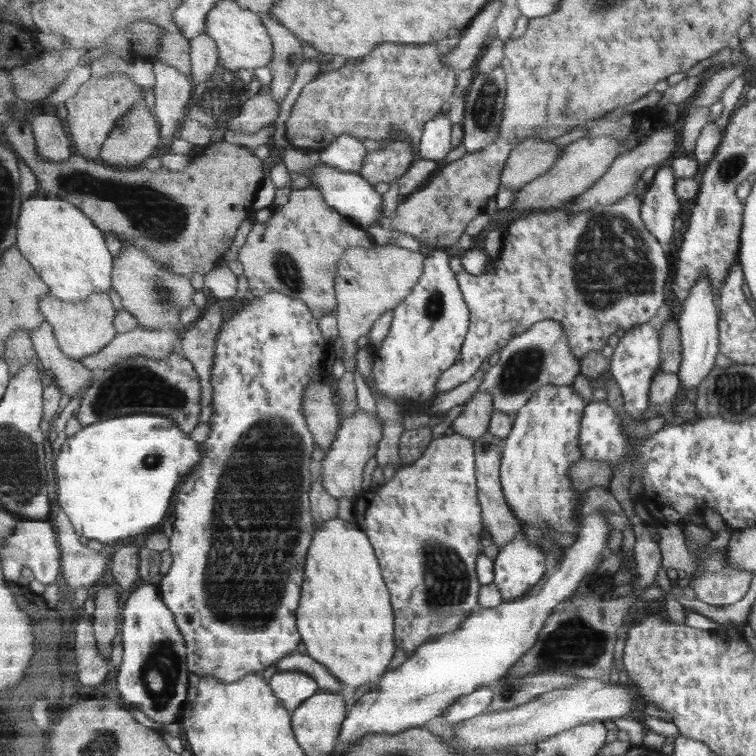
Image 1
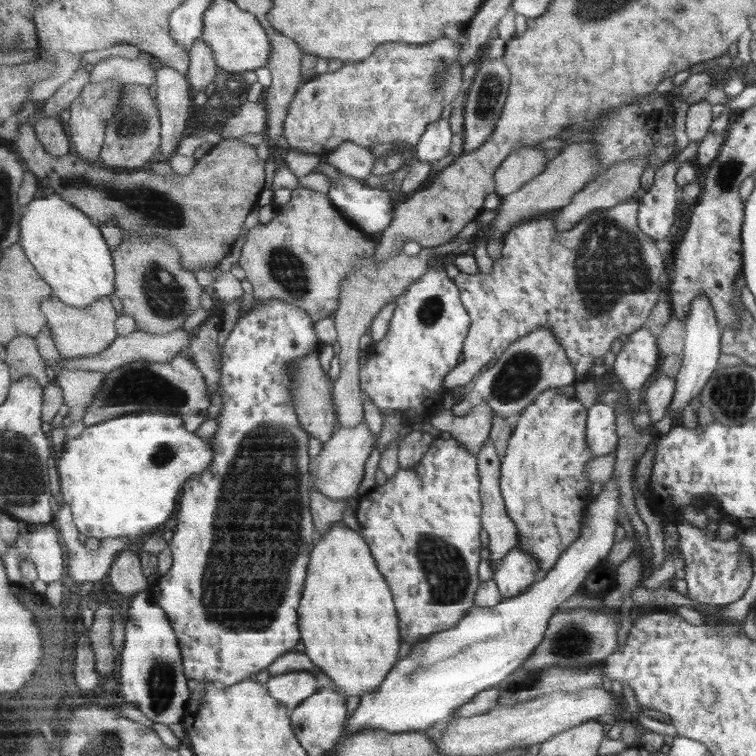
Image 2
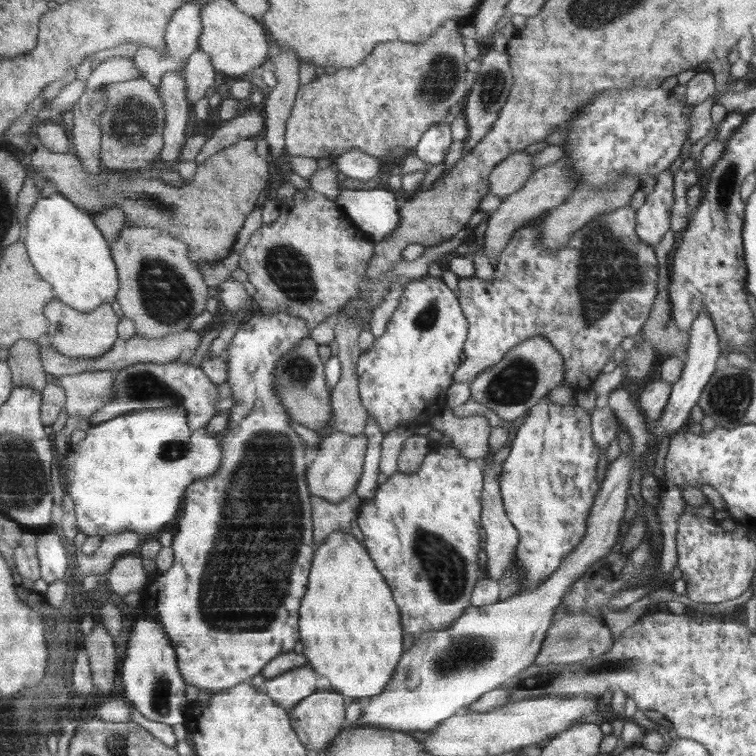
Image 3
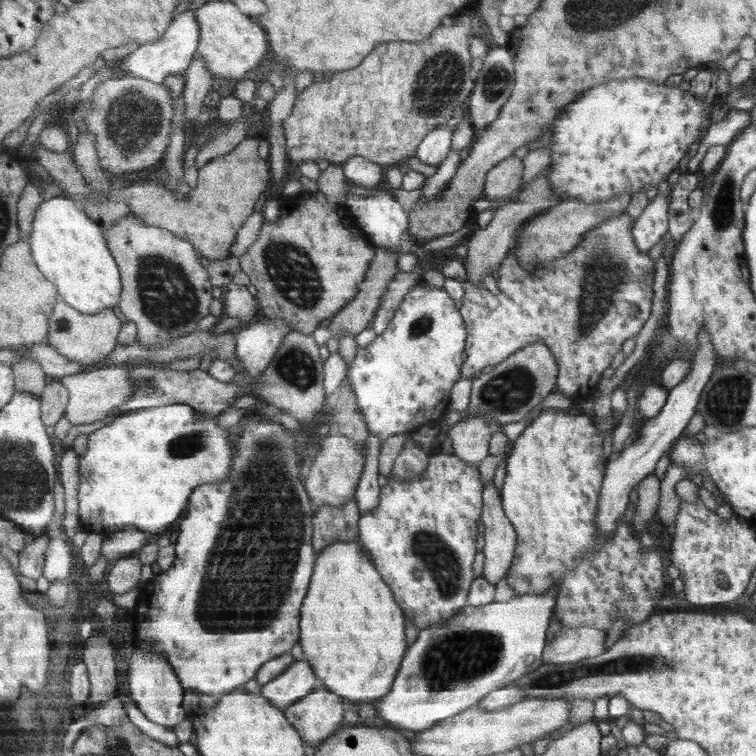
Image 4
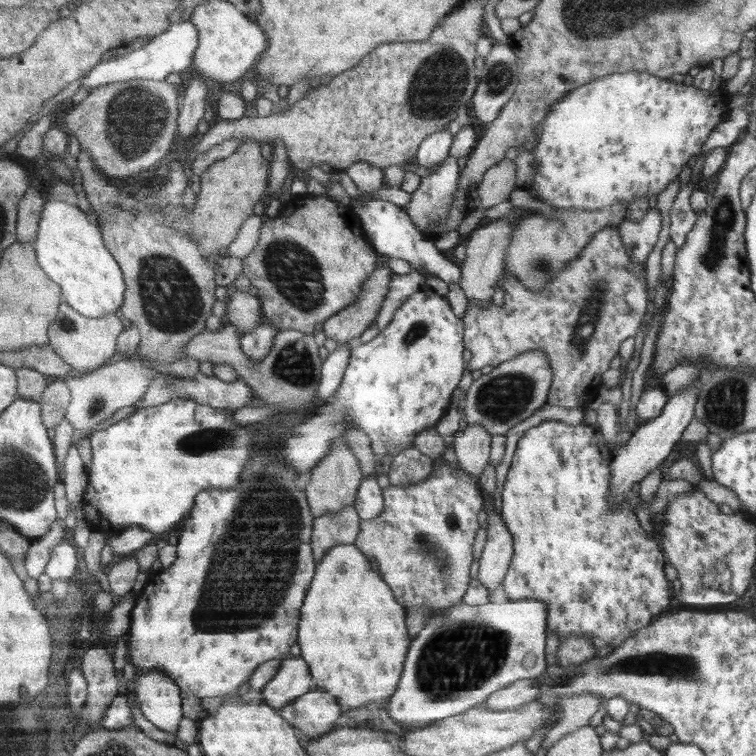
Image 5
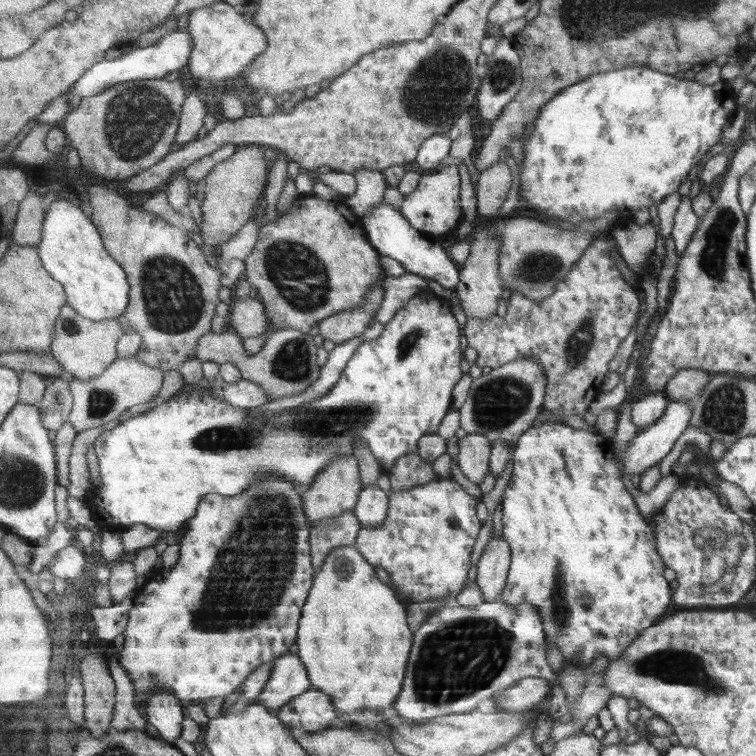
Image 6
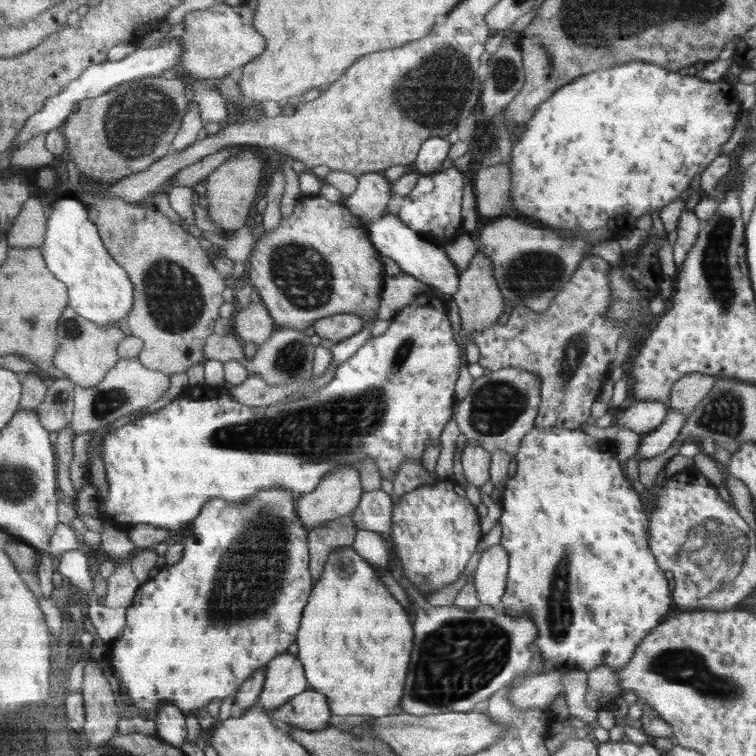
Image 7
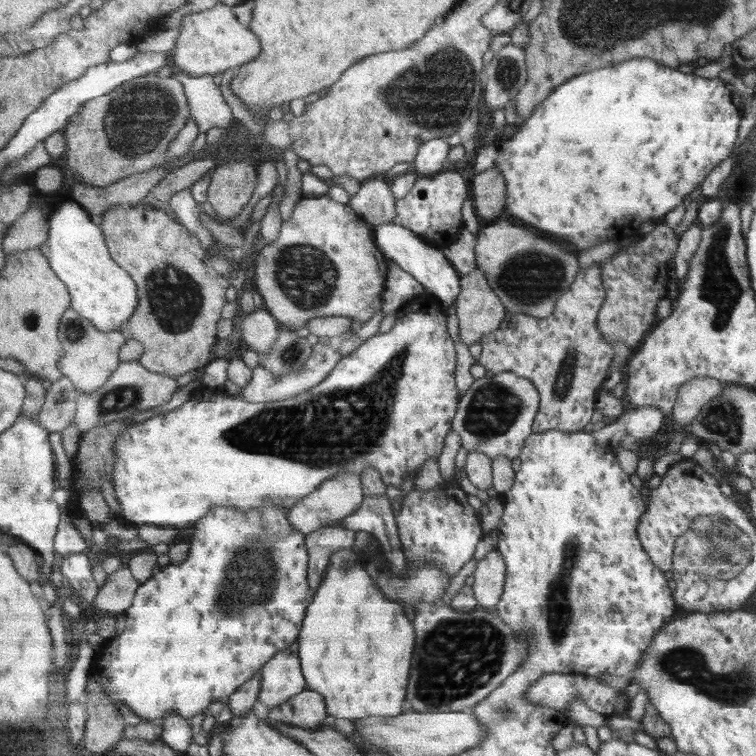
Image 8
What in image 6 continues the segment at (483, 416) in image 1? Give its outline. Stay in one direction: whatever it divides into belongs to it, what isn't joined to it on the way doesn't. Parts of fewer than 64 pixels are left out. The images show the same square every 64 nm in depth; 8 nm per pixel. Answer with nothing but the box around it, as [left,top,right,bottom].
[457,434,491,484]

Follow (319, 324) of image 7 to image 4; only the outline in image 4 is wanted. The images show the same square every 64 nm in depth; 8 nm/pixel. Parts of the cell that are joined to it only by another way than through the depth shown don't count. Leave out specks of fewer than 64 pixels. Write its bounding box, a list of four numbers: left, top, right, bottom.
[327,248,401,338]

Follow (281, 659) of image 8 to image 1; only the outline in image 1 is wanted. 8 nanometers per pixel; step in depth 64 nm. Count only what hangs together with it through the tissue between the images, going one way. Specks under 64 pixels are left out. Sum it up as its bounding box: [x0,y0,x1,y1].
[269,671,321,712]

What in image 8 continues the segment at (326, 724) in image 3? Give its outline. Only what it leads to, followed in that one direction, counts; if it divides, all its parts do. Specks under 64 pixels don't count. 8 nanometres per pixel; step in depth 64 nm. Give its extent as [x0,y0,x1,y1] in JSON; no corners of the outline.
[268,689,330,730]

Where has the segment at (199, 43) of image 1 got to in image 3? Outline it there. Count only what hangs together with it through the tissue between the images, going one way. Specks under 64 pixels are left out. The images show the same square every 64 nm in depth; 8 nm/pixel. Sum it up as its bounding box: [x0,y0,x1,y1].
[182,48,217,112]

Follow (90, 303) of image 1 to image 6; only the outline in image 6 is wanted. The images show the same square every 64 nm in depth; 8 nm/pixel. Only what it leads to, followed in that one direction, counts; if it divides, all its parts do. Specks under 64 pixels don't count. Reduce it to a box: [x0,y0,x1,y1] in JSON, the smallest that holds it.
[52,305,123,380]

